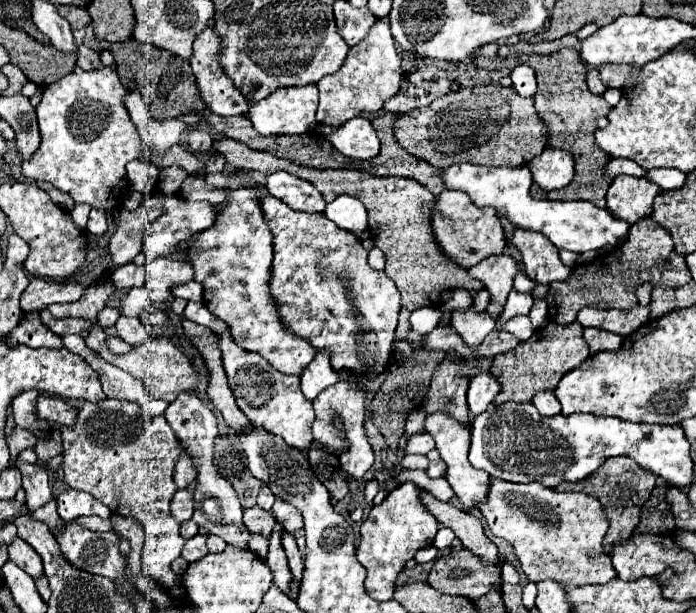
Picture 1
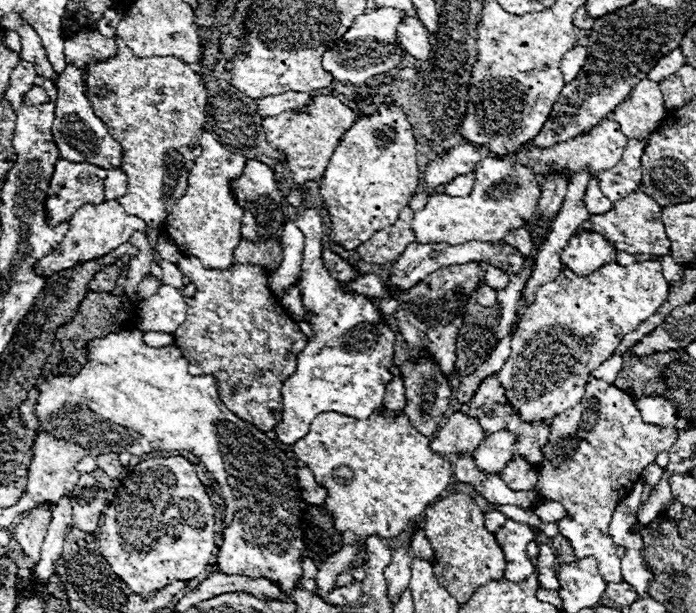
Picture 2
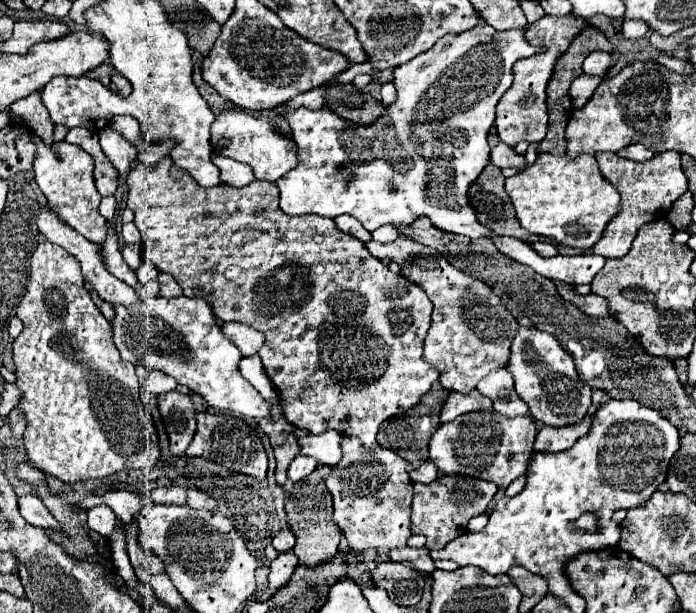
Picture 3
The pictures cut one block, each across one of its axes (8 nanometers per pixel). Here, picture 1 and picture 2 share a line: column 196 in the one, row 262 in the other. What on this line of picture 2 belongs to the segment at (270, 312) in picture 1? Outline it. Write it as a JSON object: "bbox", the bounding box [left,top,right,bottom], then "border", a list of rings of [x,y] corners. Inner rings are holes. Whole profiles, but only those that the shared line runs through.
{"bbox":[234,238,282,274],"border":[[[242,238],[240,244],[234,248],[234,262],[258,264],[266,268],[266,274],[272,274],[282,264],[282,246],[276,238],[266,238],[264,242]]]}

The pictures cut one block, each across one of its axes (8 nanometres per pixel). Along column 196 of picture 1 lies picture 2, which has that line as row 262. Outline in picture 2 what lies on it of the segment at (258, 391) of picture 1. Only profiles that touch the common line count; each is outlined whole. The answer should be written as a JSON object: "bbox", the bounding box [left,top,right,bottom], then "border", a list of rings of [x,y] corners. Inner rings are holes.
{"bbox":[276,207,396,444],"border":[[[313,207],[304,210],[294,224],[304,232],[304,256],[302,256],[302,274],[300,274],[300,286],[302,286],[302,302],[306,304],[306,312],[312,312],[312,330],[314,338],[308,340],[306,348],[298,354],[298,368],[296,372],[286,379],[282,386],[282,424],[276,428],[276,440],[282,444],[294,444],[298,438],[304,438],[310,430],[310,422],[322,414],[322,412],[338,412],[352,416],[356,420],[366,420],[376,408],[382,406],[382,398],[386,392],[386,384],[394,378],[394,374],[388,370],[392,366],[394,358],[394,340],[396,334],[386,324],[384,316],[378,312],[374,298],[368,298],[364,294],[356,292],[344,292],[344,284],[338,282],[328,274],[322,260],[322,238],[325,233],[320,208]]]}

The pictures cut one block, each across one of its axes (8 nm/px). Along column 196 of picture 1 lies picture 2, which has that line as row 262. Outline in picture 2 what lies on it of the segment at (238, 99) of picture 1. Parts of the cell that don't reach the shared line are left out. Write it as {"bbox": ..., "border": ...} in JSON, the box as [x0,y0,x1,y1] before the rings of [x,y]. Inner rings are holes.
{"bbox":[34,200,146,278],"border":[[[106,200],[102,204],[86,204],[70,218],[70,228],[68,228],[66,236],[62,238],[62,242],[54,248],[52,254],[40,258],[34,266],[34,270],[36,270],[36,274],[50,278],[56,272],[74,268],[76,264],[84,264],[88,260],[96,260],[96,258],[112,252],[120,244],[128,242],[136,230],[144,230],[144,228],[146,228],[144,220],[140,220],[138,216],[126,214],[122,204],[118,204],[116,200]]]}

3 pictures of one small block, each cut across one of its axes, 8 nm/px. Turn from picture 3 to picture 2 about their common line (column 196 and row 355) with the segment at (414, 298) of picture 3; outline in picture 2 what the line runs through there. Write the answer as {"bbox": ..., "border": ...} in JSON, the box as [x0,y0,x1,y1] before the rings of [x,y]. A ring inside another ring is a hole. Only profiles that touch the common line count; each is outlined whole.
{"bbox":[158,234,308,432],"border":[[[168,234],[158,238],[158,256],[178,262],[180,272],[196,286],[194,296],[184,298],[186,322],[172,334],[174,344],[186,354],[188,372],[194,376],[214,376],[222,388],[222,400],[236,416],[262,432],[274,430],[282,422],[280,388],[296,372],[296,358],[308,344],[308,338],[274,300],[266,286],[264,268],[232,264],[222,274],[216,274],[216,270],[204,268],[198,258],[182,258],[182,252]]]}

